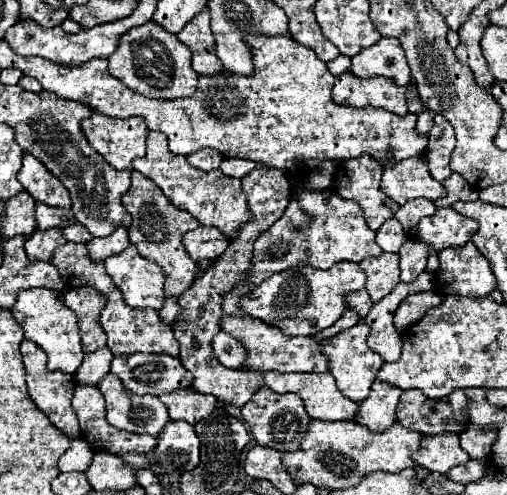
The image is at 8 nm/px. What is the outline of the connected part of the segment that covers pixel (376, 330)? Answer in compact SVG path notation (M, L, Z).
M420 273L420 277L412 283L398 283L396 289L392 289L392 293L388 293L388 297L380 299L378 303L374 303L374 307L370 309L368 317L364 319L370 325L370 337L368 337L368 345L384 359L384 361L398 361L400 359L400 349L402 349L402 339L400 333L394 329L394 311L398 309L400 301L410 295L410 293L418 293L418 291L430 291L432 289L432 281L434 281L434 273Z

